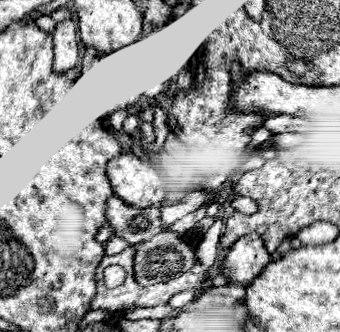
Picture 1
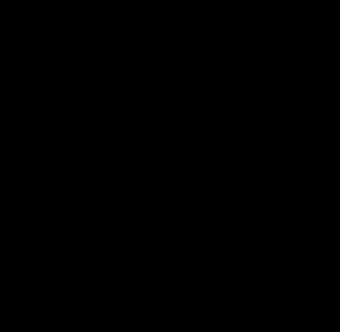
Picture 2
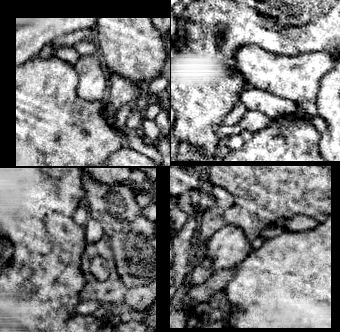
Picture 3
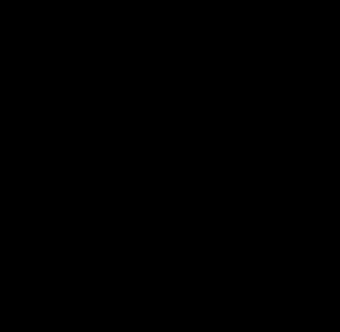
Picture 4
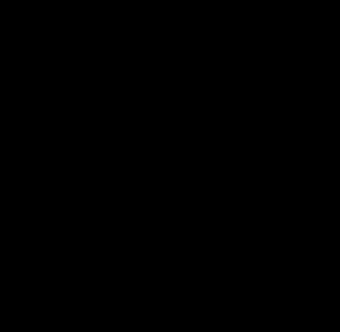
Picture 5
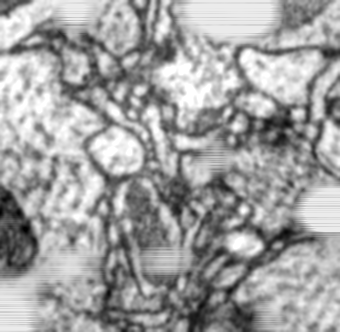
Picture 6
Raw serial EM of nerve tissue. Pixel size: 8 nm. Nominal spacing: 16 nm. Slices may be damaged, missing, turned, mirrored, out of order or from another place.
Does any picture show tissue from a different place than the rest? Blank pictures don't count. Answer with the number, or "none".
none

